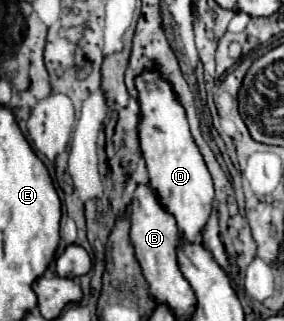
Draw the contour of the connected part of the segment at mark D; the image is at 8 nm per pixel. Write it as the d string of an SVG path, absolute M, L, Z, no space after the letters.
M148 70L136 78L140 102L140 146L150 174L150 186L156 190L160 206L172 214L186 242L198 242L212 212L214 186L204 158L190 134L186 112L178 102L172 86L156 70Z

